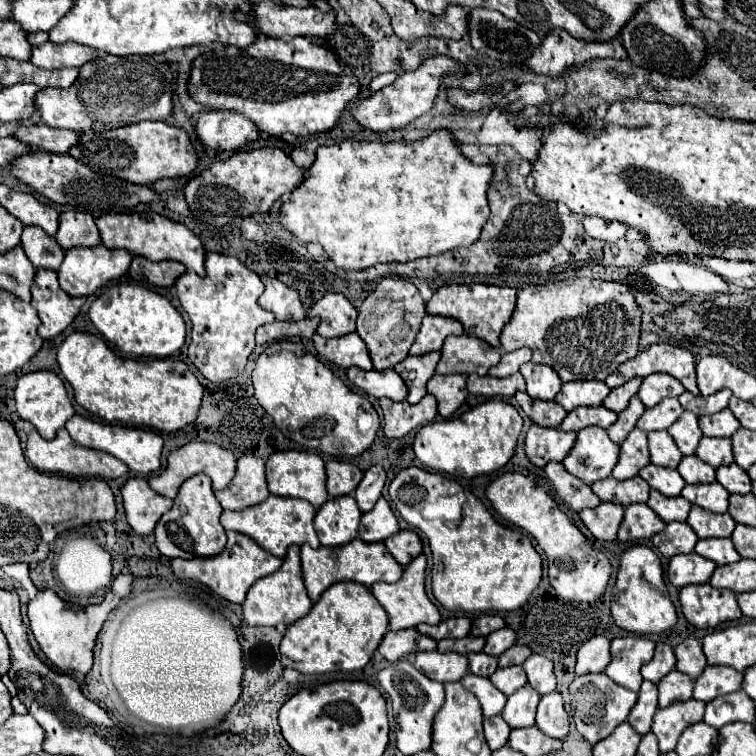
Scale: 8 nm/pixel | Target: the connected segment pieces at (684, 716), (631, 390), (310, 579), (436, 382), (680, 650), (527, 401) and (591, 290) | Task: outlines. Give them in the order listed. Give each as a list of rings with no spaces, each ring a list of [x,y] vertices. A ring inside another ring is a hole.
[[[696,699],[688,701],[678,701],[668,705],[666,709],[658,709],[654,723],[652,723],[652,733],[658,737],[660,743],[660,753],[668,753],[676,747],[678,737],[682,731],[704,717],[704,705]]]
[[[634,377],[632,381],[626,381],[622,387],[616,387],[610,391],[610,395],[604,399],[604,407],[608,407],[610,411],[624,411],[628,407],[628,401],[638,393],[638,387],[640,387],[642,379]]]
[[[354,539],[346,545],[334,547],[334,549],[312,549],[310,545],[302,545],[302,571],[304,571],[304,583],[308,589],[308,597],[316,603],[320,595],[338,581],[356,581],[366,587],[372,587],[376,581],[386,581],[386,583],[396,583],[400,581],[404,567],[388,553],[384,543],[364,543],[362,539]]]
[[[434,375],[428,381],[428,393],[438,401],[438,413],[448,419],[452,413],[464,403],[466,391],[466,375]]]
[[[688,637],[676,647],[676,659],[676,669],[690,675],[692,679],[696,679],[708,665],[702,643],[696,637]]]
[[[518,391],[516,395],[518,405],[522,407],[522,411],[540,427],[558,427],[564,417],[568,415],[564,407],[560,407],[556,401],[540,401],[540,399],[532,399],[526,393]]]
[[[566,279],[548,283],[544,287],[530,285],[518,291],[518,303],[512,321],[504,327],[500,343],[504,351],[516,351],[520,347],[532,349],[532,361],[550,365],[562,377],[564,383],[580,379],[604,381],[624,361],[640,353],[640,319],[642,311],[632,295],[632,289],[624,283],[598,279]]]

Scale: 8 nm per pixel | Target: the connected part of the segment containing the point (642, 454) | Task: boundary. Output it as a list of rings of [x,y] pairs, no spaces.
[[[636,427],[626,437],[626,441],[620,445],[620,459],[618,459],[618,463],[616,463],[614,471],[612,471],[612,477],[618,479],[618,481],[632,479],[648,463],[650,463],[650,459],[648,459],[646,433]]]

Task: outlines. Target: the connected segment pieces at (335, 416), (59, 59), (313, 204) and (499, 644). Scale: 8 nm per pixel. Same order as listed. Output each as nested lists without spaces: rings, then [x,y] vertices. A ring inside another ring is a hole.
[[[278,341],[268,345],[256,359],[252,383],[258,403],[274,419],[280,431],[288,439],[304,445],[308,451],[314,449],[326,455],[358,456],[372,445],[380,427],[378,413],[370,399],[350,391],[324,363],[308,353],[302,343]],[[360,419],[366,419],[366,425],[358,425]]]
[[[50,41],[32,47],[30,63],[40,69],[62,69],[62,67],[80,67],[96,57],[94,49],[76,45],[76,43],[64,43],[64,45],[52,45]]]
[[[434,131],[428,137],[424,137],[420,141],[412,141],[412,143],[404,143],[404,141],[342,141],[342,143],[334,143],[334,145],[320,145],[316,149],[316,159],[314,159],[312,167],[306,171],[304,181],[290,193],[290,199],[286,203],[282,203],[278,221],[296,239],[300,239],[304,243],[310,243],[310,241],[320,243],[324,253],[342,269],[368,269],[376,263],[392,263],[392,261],[406,263],[412,259],[438,255],[438,253],[444,253],[444,251],[450,251],[456,247],[472,245],[480,237],[480,231],[490,215],[488,201],[486,201],[486,189],[488,189],[490,179],[492,179],[492,167],[490,165],[480,165],[480,167],[472,165],[458,151],[456,139],[448,131]]]
[[[508,627],[496,631],[496,633],[490,633],[486,637],[486,647],[484,647],[484,653],[488,655],[502,655],[506,649],[510,649],[512,645],[516,643],[516,633]]]

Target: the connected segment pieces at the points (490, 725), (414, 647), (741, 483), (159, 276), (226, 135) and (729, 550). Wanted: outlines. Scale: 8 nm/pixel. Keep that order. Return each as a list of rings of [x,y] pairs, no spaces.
[[[500,715],[484,719],[484,735],[486,735],[486,741],[488,741],[488,745],[490,745],[492,751],[508,745],[510,731],[512,729],[508,727],[508,723]]]
[[[404,629],[404,631],[388,631],[378,647],[384,659],[388,661],[398,661],[406,653],[416,653],[416,651],[434,651],[436,641],[432,637],[426,637],[418,633],[416,629]]]
[[[736,463],[728,465],[728,467],[720,467],[716,469],[716,477],[718,483],[728,491],[728,493],[750,493],[750,477],[744,469],[740,469]]]
[[[132,257],[130,277],[138,283],[150,283],[156,287],[172,287],[176,279],[186,271],[178,261],[158,261],[152,263],[144,257]]]
[[[204,111],[196,121],[196,137],[212,151],[236,151],[256,141],[258,129],[248,117],[240,117],[238,113]]]
[[[698,539],[696,549],[698,555],[714,561],[716,565],[726,565],[726,563],[736,563],[742,557],[734,549],[734,543],[730,539]]]

